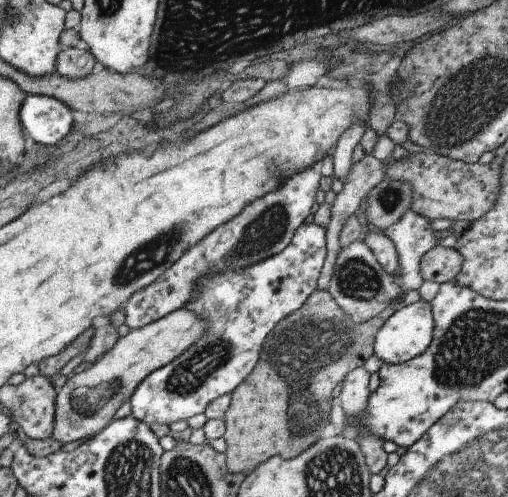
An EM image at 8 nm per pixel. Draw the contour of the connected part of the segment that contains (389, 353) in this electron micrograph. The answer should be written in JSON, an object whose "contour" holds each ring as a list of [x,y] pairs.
{"contour":[[[423,299],[414,303],[402,305],[397,309],[377,331],[372,344],[373,355],[382,363],[398,365],[420,355],[430,343],[433,328],[430,304]]]}

